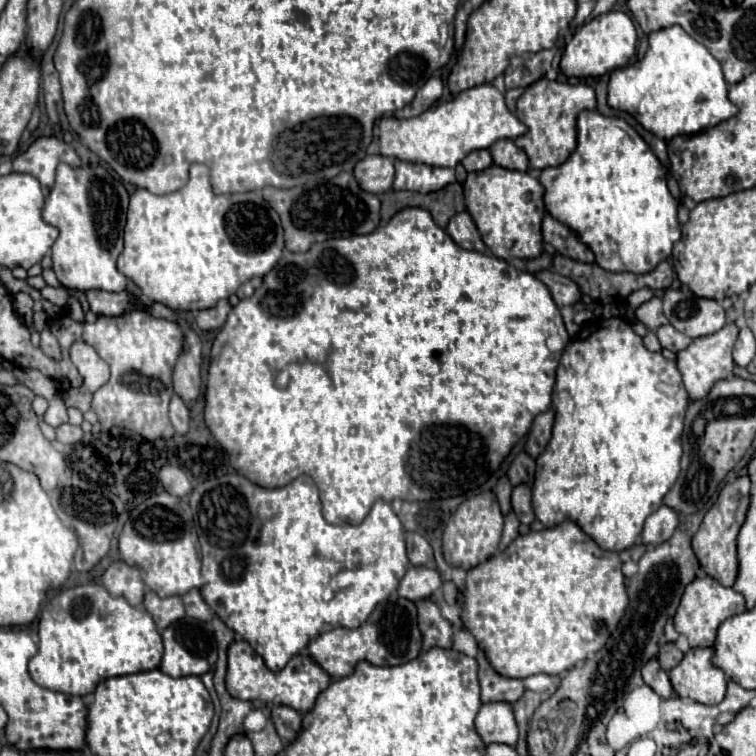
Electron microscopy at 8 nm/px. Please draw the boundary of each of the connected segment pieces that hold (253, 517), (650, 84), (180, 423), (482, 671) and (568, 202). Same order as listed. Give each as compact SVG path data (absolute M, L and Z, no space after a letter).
M233 472L233 474L225 474L221 478L211 478L205 480L201 484L197 484L189 496L189 506L193 512L193 520L195 520L195 530L201 542L201 552L203 552L203 566L201 566L201 574L205 578L205 584L201 586L201 596L207 602L207 606L237 634L241 634L251 646L253 650L257 650L257 654L263 658L265 666L273 672L281 670L285 666L285 662L289 662L291 656L299 654L311 638L315 638L317 634L329 630L329 628L337 628L337 626L345 626L345 628L359 628L369 614L373 612L373 608L377 606L377 602L383 602L395 588L397 582L401 580L401 574L405 574L409 560L407 560L407 552L405 552L405 532L401 528L399 518L395 516L395 512L391 510L391 506L385 500L377 500L371 508L371 512L367 514L367 518L357 524L329 524L323 514L321 514L321 502L319 502L319 494L317 494L317 486L309 476L299 476L293 482L289 482L283 488L261 488L253 482L249 482L245 476Z
M681 26L649 34L645 56L631 66L611 72L607 102L613 110L631 114L645 130L661 140L679 134L695 134L737 114L737 106L727 98L727 82L719 60Z
M173 394L173 398L171 398L169 418L171 418L171 422L173 422L173 426L179 434L187 434L187 430L189 430L189 410L177 394Z
M481 650L477 654L477 662L479 662L479 686L481 686L481 702L483 704L489 704L489 702L513 704L513 702L517 702L517 698L521 698L521 694L523 694L521 680L499 676L489 666L489 662Z
M583 110L577 116L577 148L561 166L541 170L539 182L545 188L543 200L547 212L561 220L577 240L587 244L595 254L595 262L609 272L651 272L661 260L671 256L673 244L681 238L677 202L669 194L659 160L643 138L621 118L601 116L597 110Z

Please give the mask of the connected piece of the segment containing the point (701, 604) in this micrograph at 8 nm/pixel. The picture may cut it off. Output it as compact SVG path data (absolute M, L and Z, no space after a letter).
M697 576L683 592L679 608L675 612L675 630L683 636L687 636L689 646L713 646L715 642L715 634L717 628L723 620L745 612L745 600L739 592L735 592L733 588L725 588L721 586L717 580L713 580L711 576Z

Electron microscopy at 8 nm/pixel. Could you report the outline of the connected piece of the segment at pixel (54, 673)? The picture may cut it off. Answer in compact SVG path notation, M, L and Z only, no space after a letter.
M81 584L61 590L45 604L39 618L39 650L29 660L29 674L39 686L49 690L85 696L91 694L101 680L157 668L161 656L163 642L149 612L131 606L123 596L111 596L103 586Z

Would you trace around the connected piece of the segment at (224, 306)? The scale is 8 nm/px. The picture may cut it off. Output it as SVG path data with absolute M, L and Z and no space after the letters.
M221 300L221 302L217 302L217 306L207 308L207 310L201 310L201 312L195 316L195 322L197 322L197 326L199 326L201 330L207 330L207 332L219 330L219 328L225 324L225 318L227 318L229 310L231 310L229 302L227 302L227 300Z

